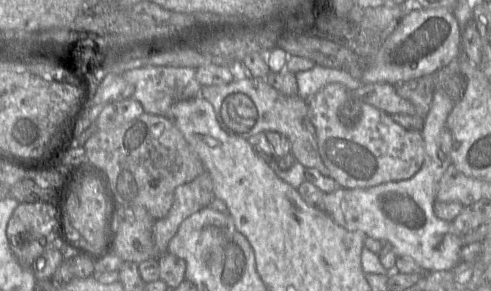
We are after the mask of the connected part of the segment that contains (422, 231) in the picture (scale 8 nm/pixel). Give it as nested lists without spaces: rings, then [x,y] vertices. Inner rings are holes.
[[[442,89],[434,92],[432,104],[422,126],[424,141],[424,161],[419,171],[410,179],[392,181],[369,188],[342,188],[323,196],[323,210],[341,227],[348,231],[361,231],[368,237],[388,241],[397,257],[413,259],[426,272],[451,270],[460,262],[462,249],[461,235],[455,231],[452,222],[437,218],[433,212],[434,202],[440,179],[451,165],[450,150],[452,135],[447,126],[447,118],[455,102]]]

